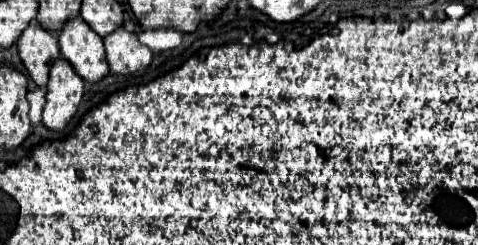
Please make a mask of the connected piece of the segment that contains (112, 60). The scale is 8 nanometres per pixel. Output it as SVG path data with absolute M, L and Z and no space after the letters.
M123 26L109 34L103 42L113 74L135 74L145 70L153 60L153 52L139 42L135 32L127 32Z

